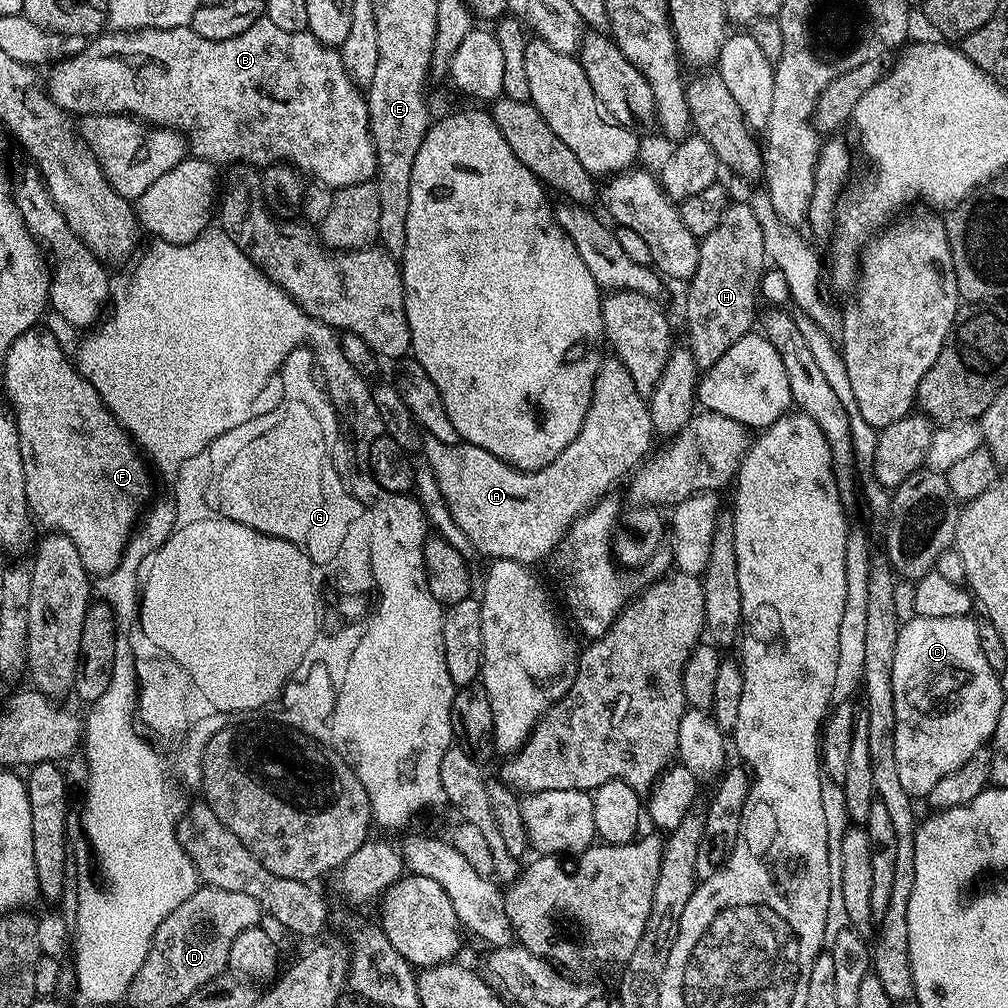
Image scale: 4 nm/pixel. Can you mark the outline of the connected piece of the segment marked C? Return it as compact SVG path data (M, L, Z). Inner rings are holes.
M916 616L913 620L901 623L898 634L898 646L894 646L894 759L898 762L898 778L906 794L913 798L927 797L930 790L946 774L954 774L958 766L970 762L978 749L985 747L994 734L994 726L998 726L998 714L1006 702L1004 688L1000 685L1001 673L994 671L990 662L982 654L982 646L978 646L978 626L972 616L962 618L922 618Z

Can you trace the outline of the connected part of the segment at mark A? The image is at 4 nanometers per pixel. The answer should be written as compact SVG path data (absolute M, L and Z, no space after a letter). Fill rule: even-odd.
M608 359L601 363L594 378L592 409L586 414L582 430L578 430L578 438L574 438L574 442L570 442L570 446L566 446L566 450L562 450L562 454L558 454L558 458L554 458L550 466L539 468L537 472L521 472L473 444L451 444L439 441L434 436L423 437L423 463L434 474L438 490L442 490L442 498L458 526L460 536L468 539L482 555L492 560L513 560L529 566L535 565L535 560L540 560L543 556L544 559L551 557L576 517L601 497L607 497L611 491L609 489L649 455L648 447L654 441L649 401L634 386L630 370L626 370L620 360Z

